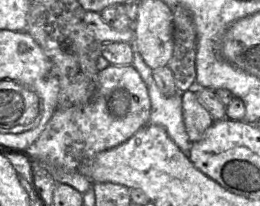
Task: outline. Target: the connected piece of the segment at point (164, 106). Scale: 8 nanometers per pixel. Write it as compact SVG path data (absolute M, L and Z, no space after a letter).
M139 52L133 53L131 64L145 83L150 102L149 123L163 127L170 139L188 157L191 142L186 133L182 117L182 93L166 97L158 89L152 74Z

